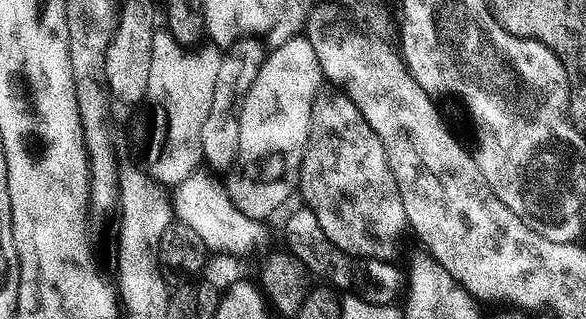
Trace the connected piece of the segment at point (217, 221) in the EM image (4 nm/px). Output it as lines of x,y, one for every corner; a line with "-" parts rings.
194,175
188,177
182,185
172,190
173,212
185,222
191,231
196,231
199,239
203,239
206,250
217,253
230,253
233,257
249,257
260,249
268,250
270,226
265,221
243,215
239,207
229,197
224,188
221,189
209,177

